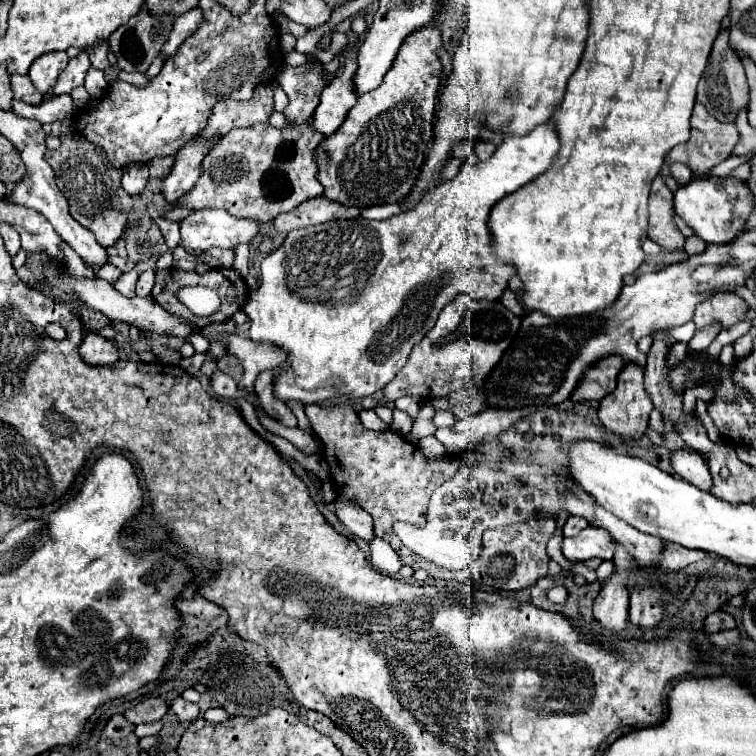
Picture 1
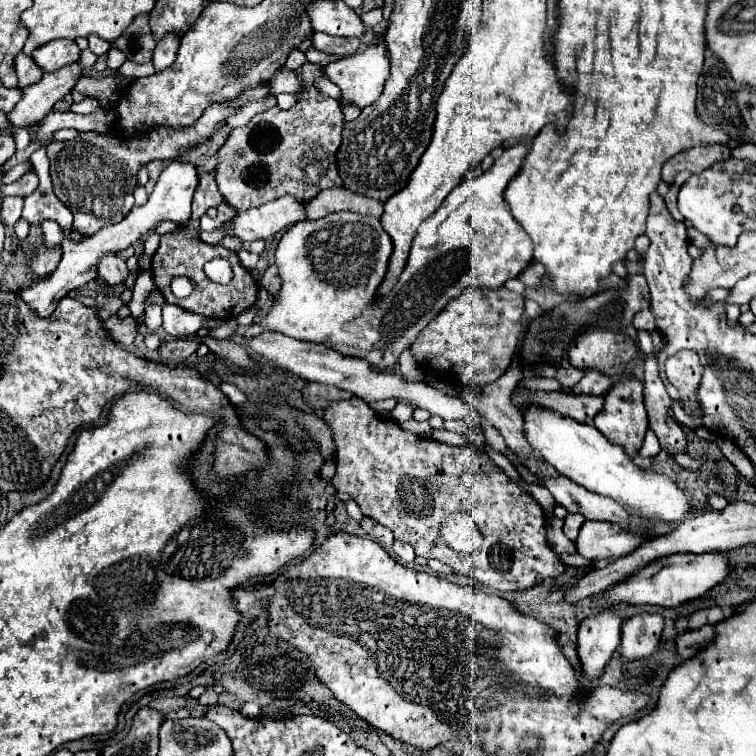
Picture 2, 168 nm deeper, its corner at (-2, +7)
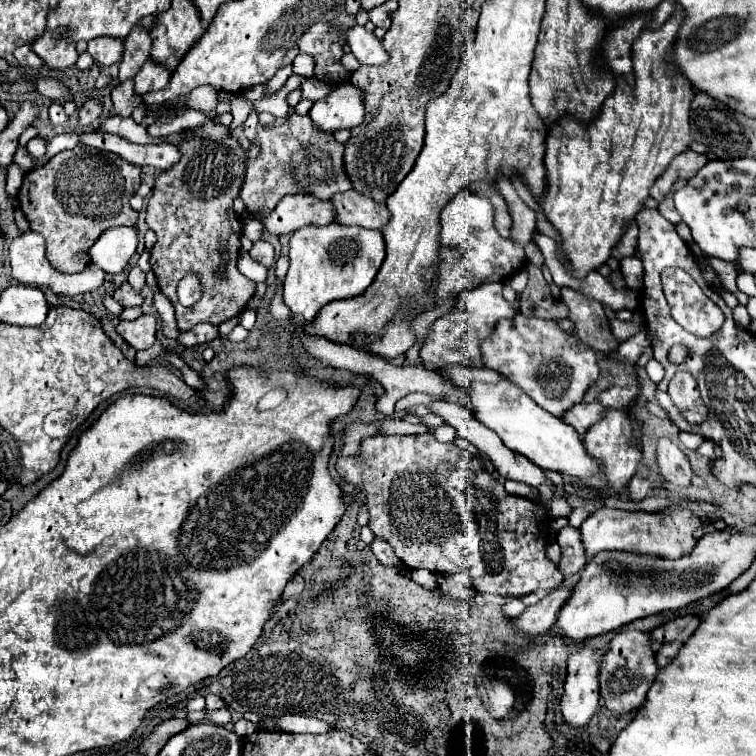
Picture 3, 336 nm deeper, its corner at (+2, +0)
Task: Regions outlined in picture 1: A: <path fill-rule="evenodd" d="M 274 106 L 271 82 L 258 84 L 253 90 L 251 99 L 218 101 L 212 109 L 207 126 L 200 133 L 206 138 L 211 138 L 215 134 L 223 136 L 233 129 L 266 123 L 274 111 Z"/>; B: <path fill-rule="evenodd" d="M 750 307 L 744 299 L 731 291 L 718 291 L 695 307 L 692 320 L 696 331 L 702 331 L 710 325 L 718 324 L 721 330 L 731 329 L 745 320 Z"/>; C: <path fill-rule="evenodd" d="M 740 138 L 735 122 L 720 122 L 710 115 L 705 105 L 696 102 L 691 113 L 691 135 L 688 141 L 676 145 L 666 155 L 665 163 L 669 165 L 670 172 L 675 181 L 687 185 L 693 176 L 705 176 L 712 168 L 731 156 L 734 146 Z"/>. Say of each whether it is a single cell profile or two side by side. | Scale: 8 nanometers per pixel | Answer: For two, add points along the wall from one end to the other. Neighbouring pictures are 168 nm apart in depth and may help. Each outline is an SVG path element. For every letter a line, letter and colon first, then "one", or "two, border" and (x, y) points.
A: one
B: one
C: two, border (669, 165), (674, 161), (680, 161), (686, 165), (693, 175)

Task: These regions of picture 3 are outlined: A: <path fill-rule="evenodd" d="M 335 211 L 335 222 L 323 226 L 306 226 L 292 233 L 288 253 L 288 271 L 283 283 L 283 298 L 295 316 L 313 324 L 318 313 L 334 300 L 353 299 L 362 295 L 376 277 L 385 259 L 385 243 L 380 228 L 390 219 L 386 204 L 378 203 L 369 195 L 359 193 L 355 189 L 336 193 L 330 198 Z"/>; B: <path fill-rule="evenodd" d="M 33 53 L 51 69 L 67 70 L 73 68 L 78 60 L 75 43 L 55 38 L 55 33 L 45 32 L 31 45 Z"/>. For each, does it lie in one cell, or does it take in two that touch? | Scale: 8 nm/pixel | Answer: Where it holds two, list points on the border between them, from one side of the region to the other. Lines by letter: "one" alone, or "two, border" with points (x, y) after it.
A: two, border (335, 222), (357, 225), (379, 230)
B: one

